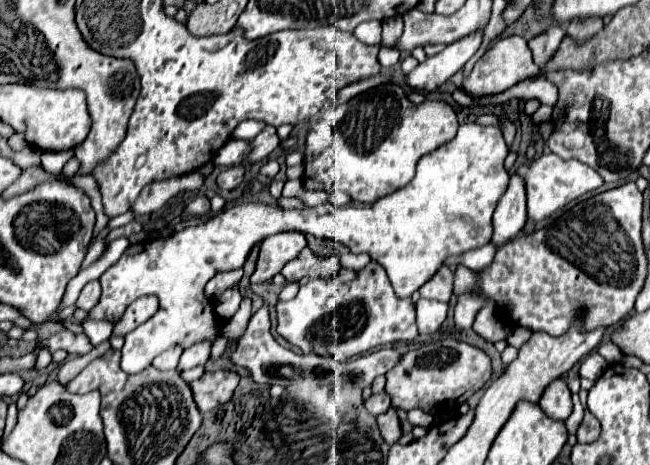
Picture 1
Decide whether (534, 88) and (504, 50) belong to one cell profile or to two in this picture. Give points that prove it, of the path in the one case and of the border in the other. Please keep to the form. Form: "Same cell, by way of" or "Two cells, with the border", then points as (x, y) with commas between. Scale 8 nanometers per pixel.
Two cells, with the border (480, 100), (480, 98), (488, 98), (504, 93), (521, 81), (531, 80), (541, 75)

